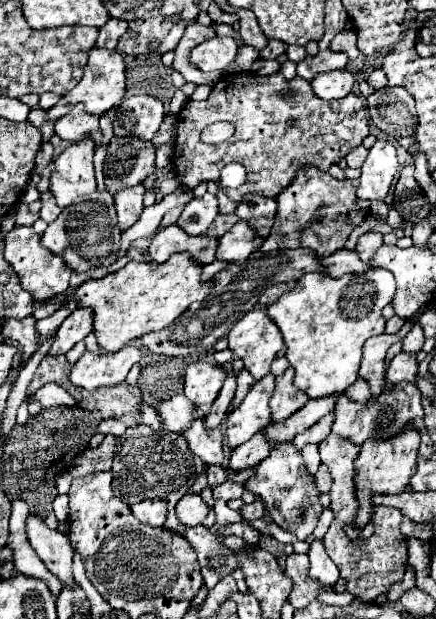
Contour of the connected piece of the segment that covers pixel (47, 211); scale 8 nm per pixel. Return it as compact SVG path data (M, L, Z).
M43 192L43 194L41 194L41 204L43 204L43 206L41 206L41 210L39 210L39 216L41 216L41 220L45 220L47 224L61 214L61 208L55 204L55 198L53 198L51 192Z

